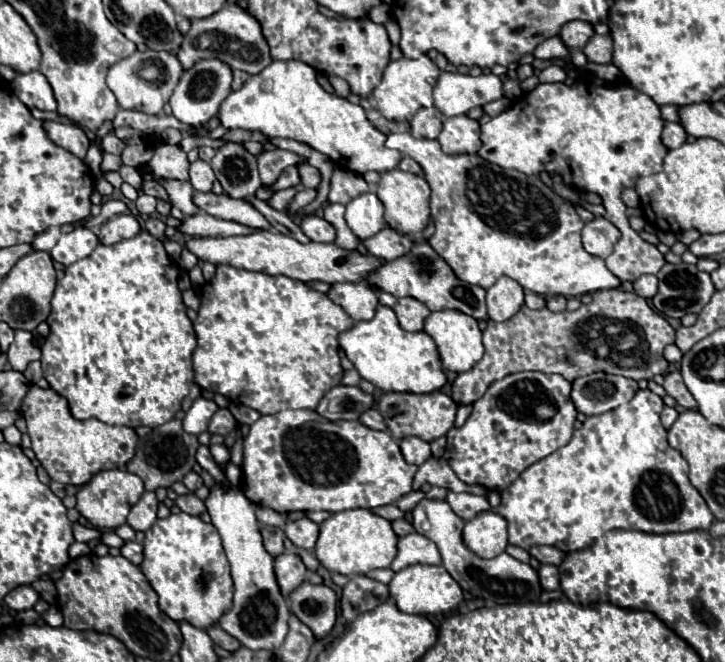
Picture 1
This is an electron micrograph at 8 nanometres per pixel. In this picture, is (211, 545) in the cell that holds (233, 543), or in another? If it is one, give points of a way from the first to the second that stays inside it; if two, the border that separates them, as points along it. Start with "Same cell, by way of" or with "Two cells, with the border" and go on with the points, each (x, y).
Two cells, with the border (212, 523), (217, 532), (219, 532), (223, 548), (230, 562), (230, 573), (234, 584), (233, 598)

